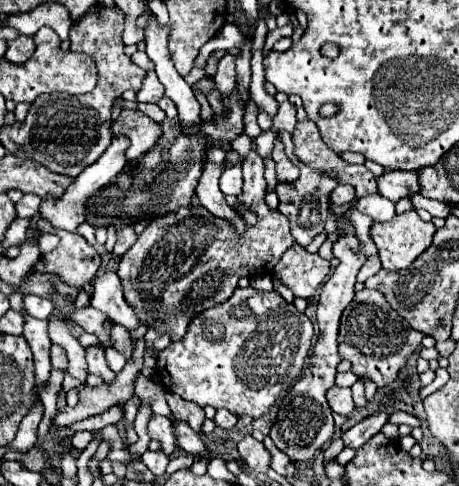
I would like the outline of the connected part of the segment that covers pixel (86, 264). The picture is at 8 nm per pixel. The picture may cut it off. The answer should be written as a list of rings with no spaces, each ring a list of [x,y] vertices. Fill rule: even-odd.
[[[37,220],[39,230],[43,232],[55,232],[61,242],[53,252],[47,252],[39,258],[35,264],[37,272],[53,272],[61,276],[61,280],[67,286],[87,290],[91,284],[91,278],[97,274],[101,266],[101,256],[93,246],[87,244],[87,240],[73,232],[73,234],[61,234],[59,230],[53,230],[49,222]]]

